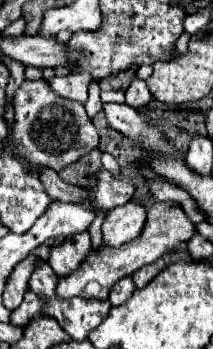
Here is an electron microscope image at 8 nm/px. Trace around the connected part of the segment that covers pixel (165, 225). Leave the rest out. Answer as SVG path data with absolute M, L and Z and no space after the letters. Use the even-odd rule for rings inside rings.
M178 201L154 203L148 209L144 233L140 233L140 237L136 237L136 241L128 241L128 245L120 245L120 247L102 245L98 249L92 249L76 271L72 271L70 275L58 279L58 283L56 283L56 297L60 297L60 299L72 299L72 297L107 299L110 287L118 279L122 279L126 275L132 275L142 265L154 263L158 257L162 257L164 253L172 251L180 243L190 241L192 235L196 235L196 225L188 219L188 215L184 213L184 209L182 209L182 205Z

